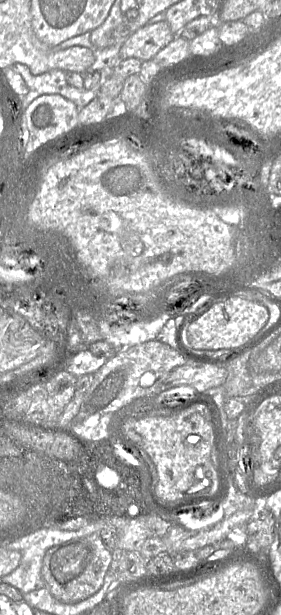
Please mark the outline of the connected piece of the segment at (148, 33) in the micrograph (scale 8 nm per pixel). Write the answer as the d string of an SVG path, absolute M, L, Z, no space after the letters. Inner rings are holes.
M167 21L146 24L131 34L120 49L120 59L137 58L141 61L153 57L174 39Z

